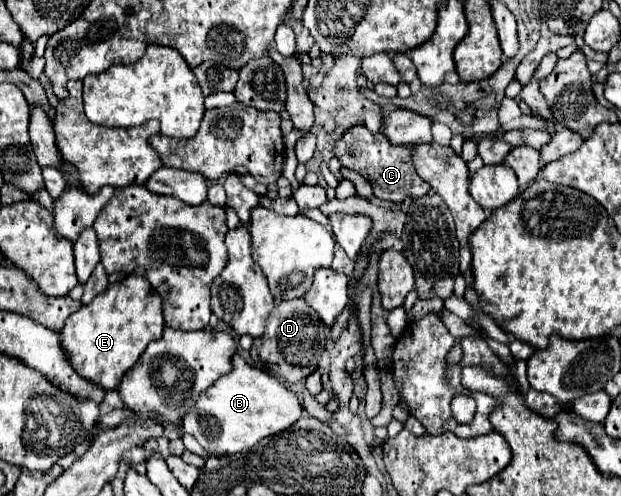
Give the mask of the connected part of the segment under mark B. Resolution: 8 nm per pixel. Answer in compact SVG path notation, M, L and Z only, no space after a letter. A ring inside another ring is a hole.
M237 354L233 358L233 370L207 388L195 402L195 408L183 418L183 432L195 436L209 454L235 454L253 448L267 436L287 430L303 416L303 410L295 392L283 386L275 376L249 366ZM201 416L215 420L211 430L203 430Z

